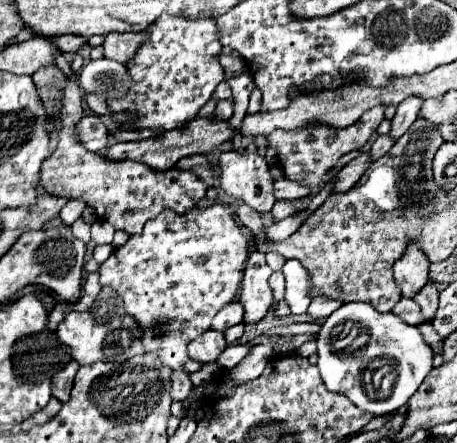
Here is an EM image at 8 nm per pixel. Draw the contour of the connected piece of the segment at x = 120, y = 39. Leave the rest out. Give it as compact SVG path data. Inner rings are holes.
M146 32L136 34L108 34L104 38L104 58L108 60L128 60L136 52L136 48L148 38Z

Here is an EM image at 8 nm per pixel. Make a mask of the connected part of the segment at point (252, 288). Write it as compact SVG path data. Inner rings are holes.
M252 252L246 270L244 270L244 280L242 280L242 292L240 292L240 302L244 306L244 324L254 324L260 322L268 308L272 306L272 290L268 286L272 270L266 264L266 258L262 252Z

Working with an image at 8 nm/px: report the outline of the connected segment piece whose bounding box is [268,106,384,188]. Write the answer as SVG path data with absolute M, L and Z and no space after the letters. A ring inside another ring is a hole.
M376 106L368 110L360 118L360 122L344 130L332 130L328 126L306 126L304 130L292 130L292 132L276 130L268 136L268 146L278 150L278 162L288 180L308 182L314 188L328 174L328 170L338 162L338 158L342 158L352 150L360 150L368 142L368 138L376 132L382 120L384 120L384 106Z

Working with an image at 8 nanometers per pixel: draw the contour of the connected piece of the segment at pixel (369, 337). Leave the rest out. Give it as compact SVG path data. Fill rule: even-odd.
M350 302L344 304L344 308L336 310L328 322L322 324L318 336L316 336L316 354L318 354L318 370L322 376L322 382L330 392L344 394L350 398L360 410L372 412L374 416L386 416L402 408L412 394L420 388L422 380L428 376L428 372L434 368L432 358L434 352L426 344L422 332L416 326L406 324L392 312L378 312L366 302ZM340 324L344 324L344 330L364 330L366 344L360 350L352 350L350 346L344 350L334 350L334 340L342 338L342 334L334 334L336 328L340 332ZM322 362L330 364L330 368L322 368Z

